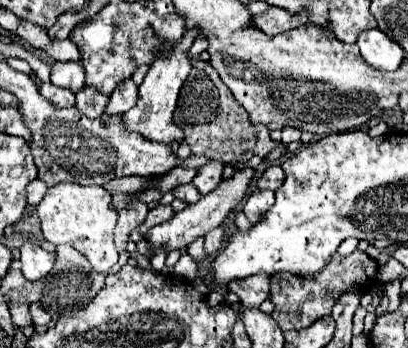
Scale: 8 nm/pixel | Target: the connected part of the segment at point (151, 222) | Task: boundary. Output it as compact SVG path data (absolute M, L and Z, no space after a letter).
M157 204L155 208L149 210L145 222L137 228L137 232L139 232L141 236L145 236L149 228L153 228L153 226L157 226L157 224L163 224L163 222L167 222L167 220L171 220L171 218L173 218L171 206L161 206L161 204Z

